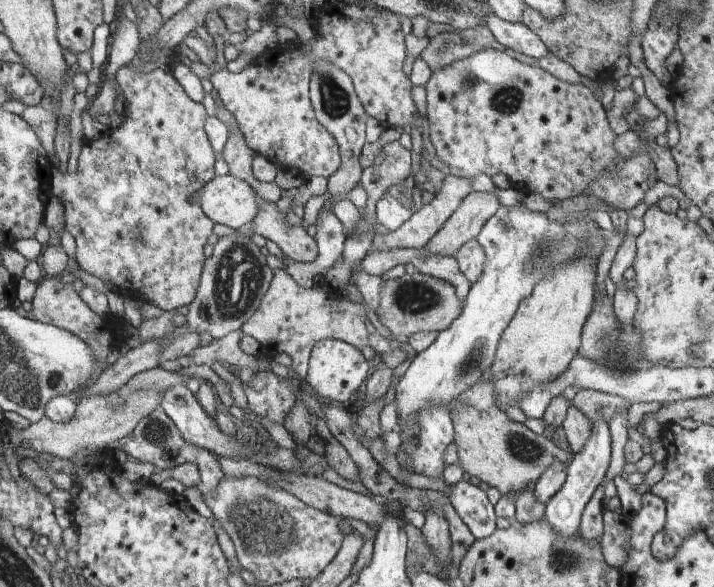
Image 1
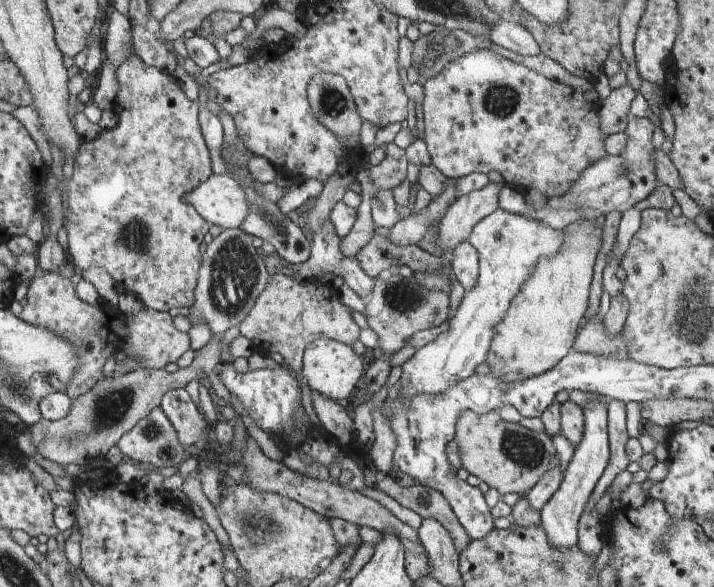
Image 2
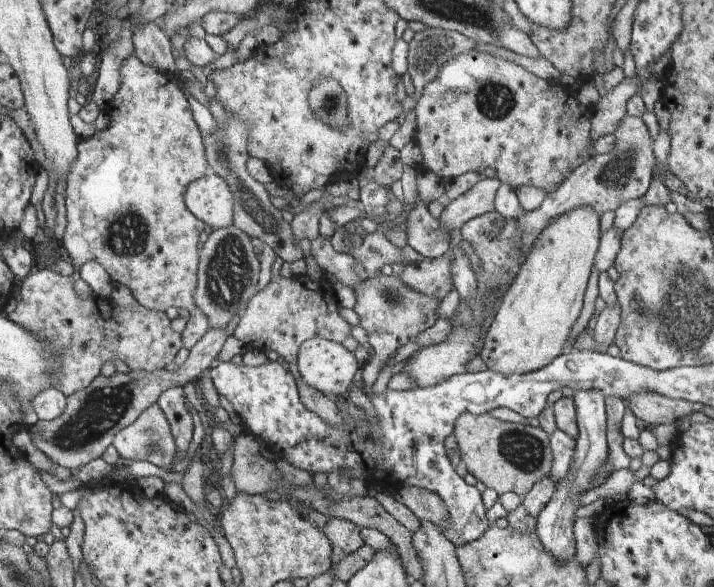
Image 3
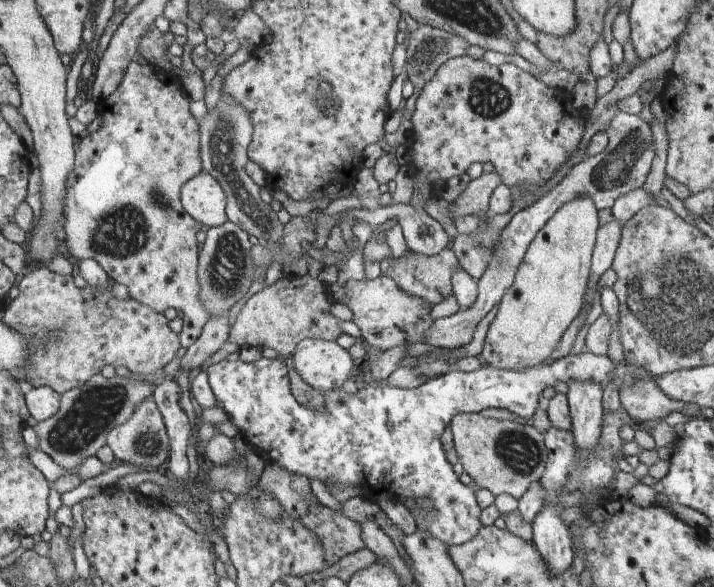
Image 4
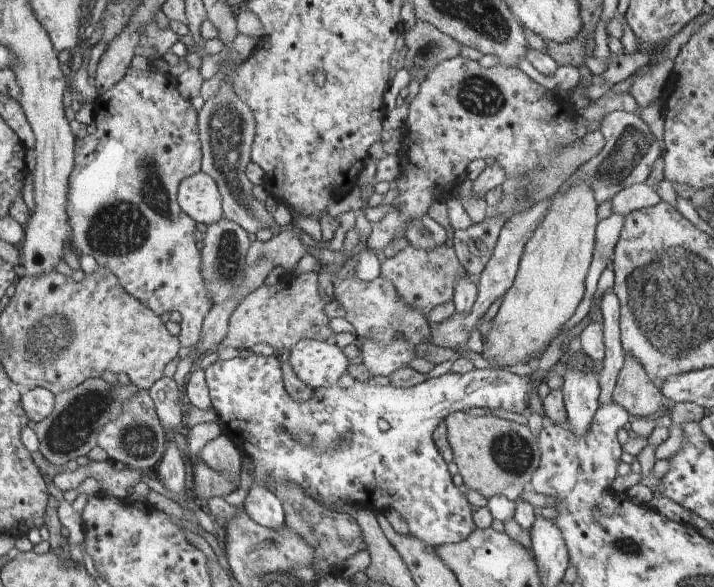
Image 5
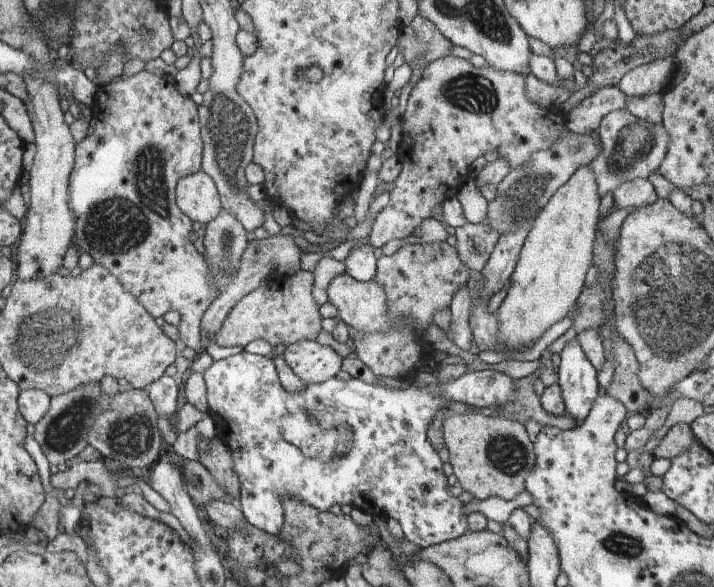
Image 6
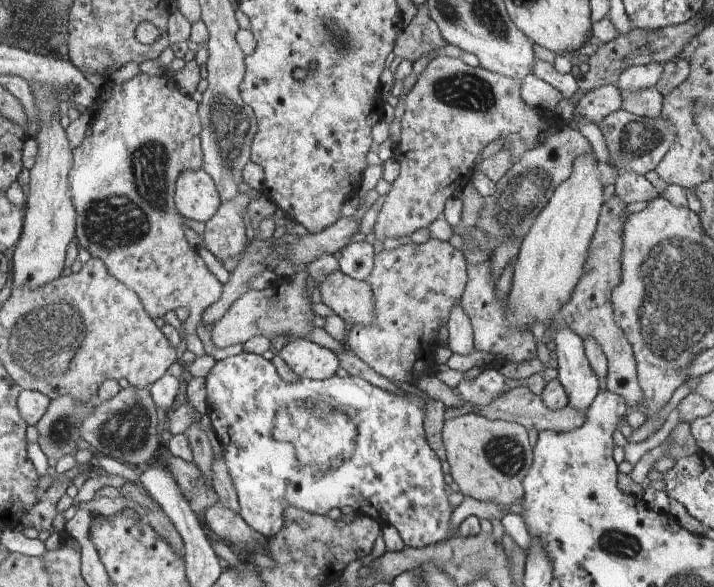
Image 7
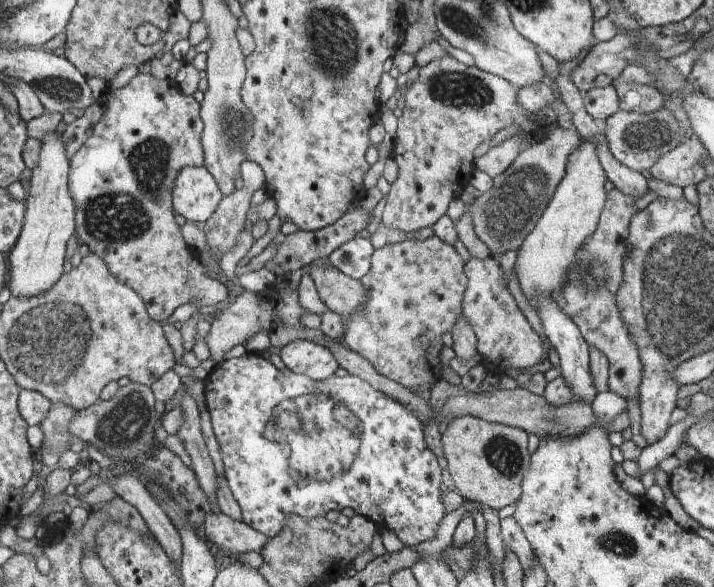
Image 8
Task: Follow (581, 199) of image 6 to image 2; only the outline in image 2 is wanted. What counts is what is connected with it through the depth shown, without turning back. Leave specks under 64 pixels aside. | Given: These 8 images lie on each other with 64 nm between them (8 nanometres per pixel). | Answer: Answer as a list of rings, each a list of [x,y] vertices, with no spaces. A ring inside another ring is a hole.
[[[576,220],[562,228],[564,243],[559,254],[539,259],[531,278],[516,294],[511,309],[496,326],[487,357],[490,373],[507,384],[533,378],[552,370],[576,342],[580,320],[588,308],[592,268],[602,246],[602,229],[595,221]]]

